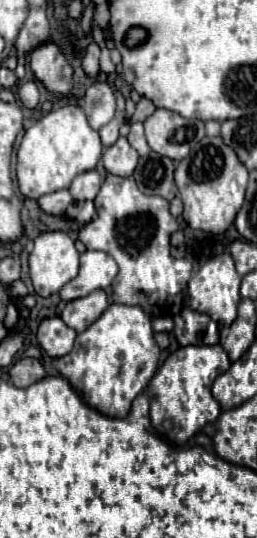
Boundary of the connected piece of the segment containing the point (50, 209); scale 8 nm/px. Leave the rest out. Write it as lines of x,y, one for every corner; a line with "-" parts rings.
59,190
59,192
51,192
51,194
45,194
39,198
39,206
47,212
47,214
53,214
53,216
63,216
67,206
73,202
71,194
67,190

